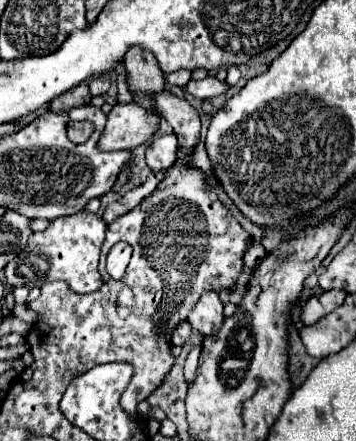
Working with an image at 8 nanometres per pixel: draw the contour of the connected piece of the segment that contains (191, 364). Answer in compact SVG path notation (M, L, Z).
M195 345L195 347L191 349L191 353L187 355L187 361L185 361L185 379L187 379L189 383L191 383L191 381L195 379L195 375L197 375L197 367L199 367L199 363L197 363L199 351L201 351L201 347Z

